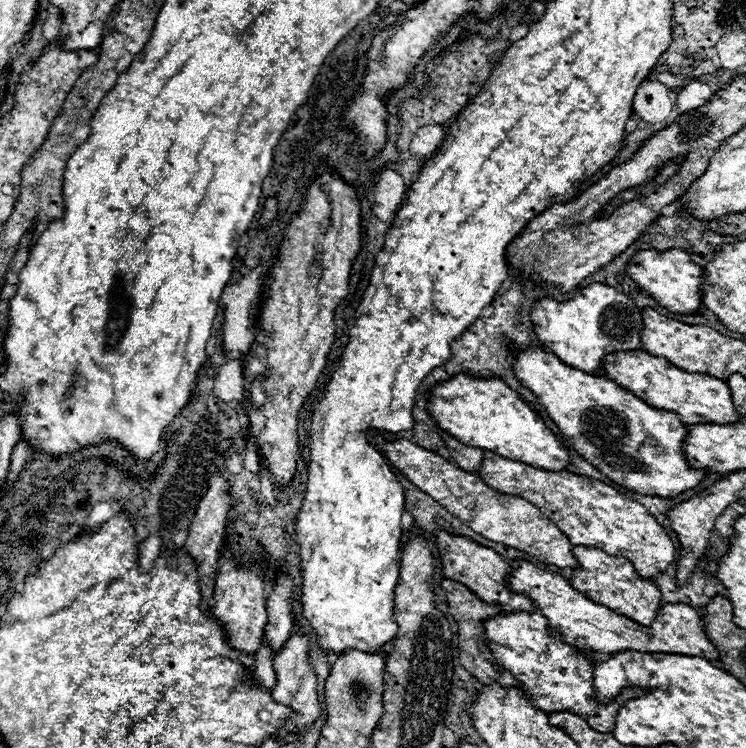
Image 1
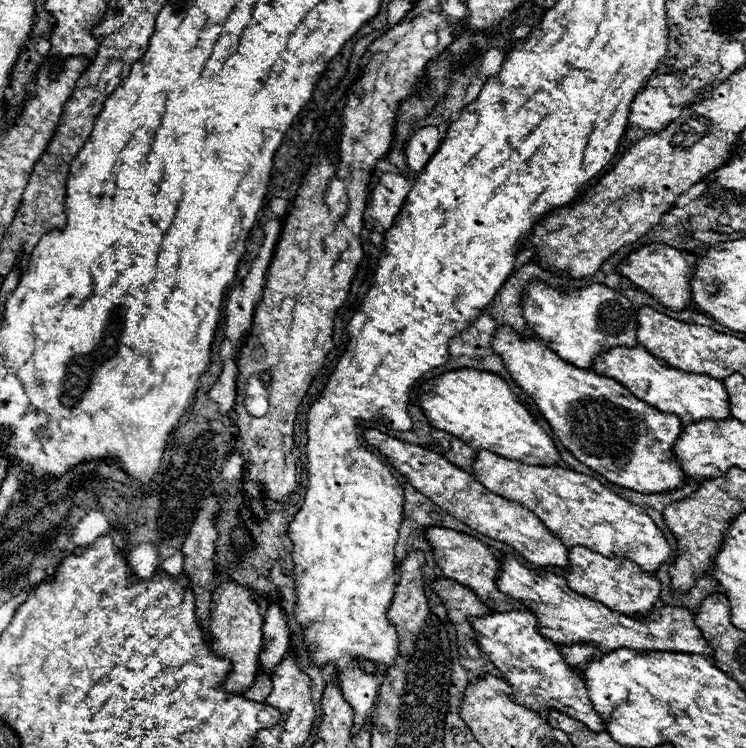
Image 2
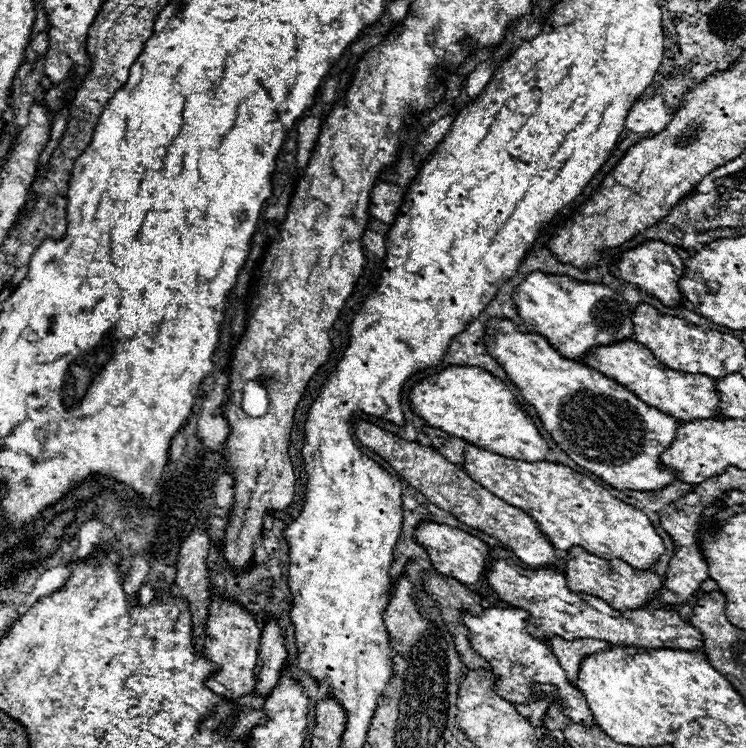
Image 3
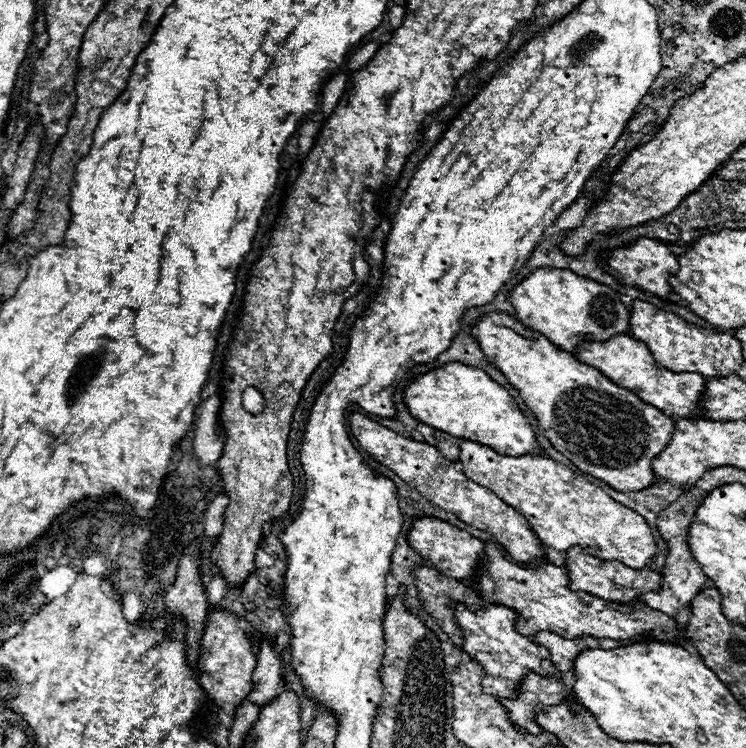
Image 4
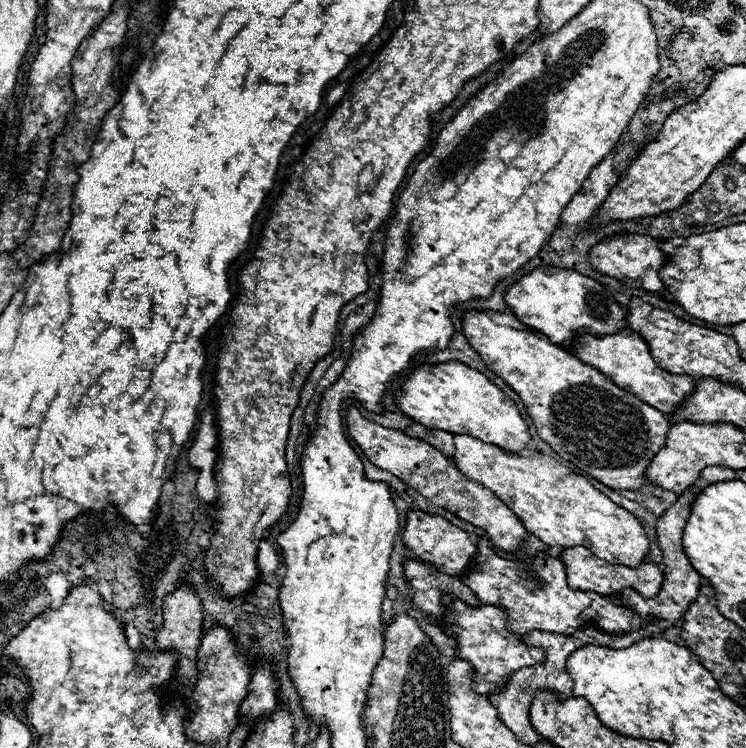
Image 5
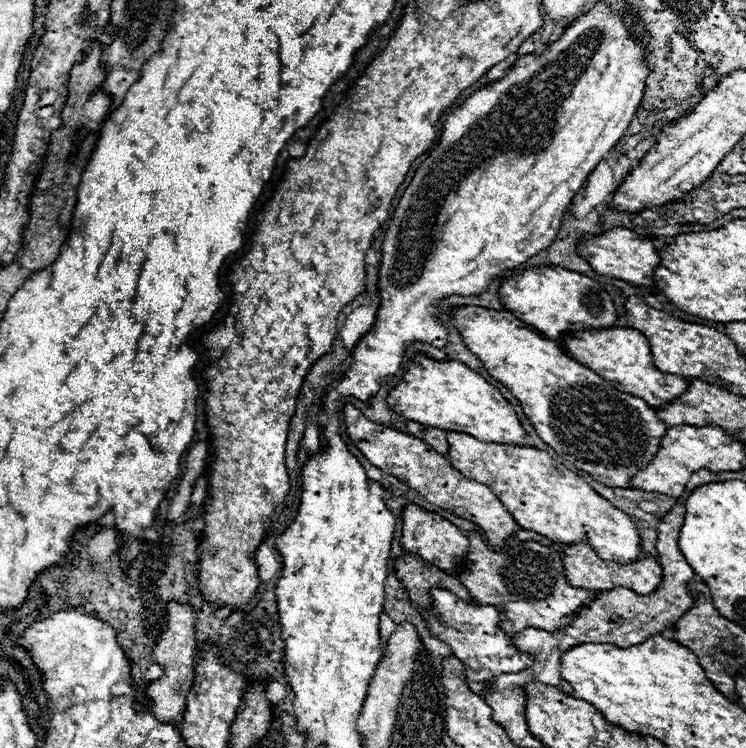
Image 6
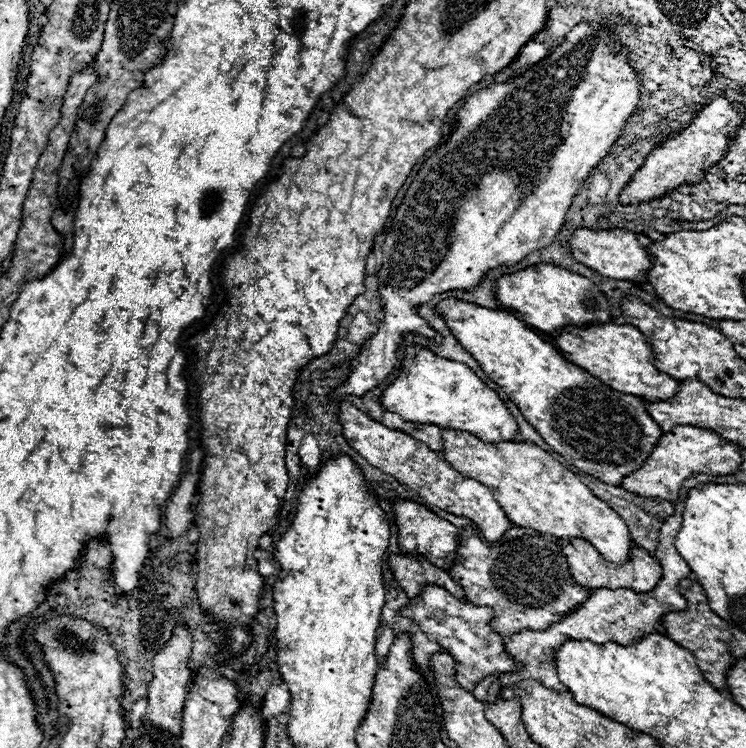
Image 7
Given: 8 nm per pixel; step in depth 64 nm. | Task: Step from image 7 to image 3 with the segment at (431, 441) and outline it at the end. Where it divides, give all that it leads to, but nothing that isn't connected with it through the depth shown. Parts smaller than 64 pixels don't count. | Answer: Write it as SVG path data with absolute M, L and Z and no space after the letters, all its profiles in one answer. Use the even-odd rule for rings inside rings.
M426 426L424 428L424 434L432 440L432 446L446 458L450 460L452 464L464 464L464 446L466 442L462 438L456 438L456 436L450 436L438 428L430 428Z

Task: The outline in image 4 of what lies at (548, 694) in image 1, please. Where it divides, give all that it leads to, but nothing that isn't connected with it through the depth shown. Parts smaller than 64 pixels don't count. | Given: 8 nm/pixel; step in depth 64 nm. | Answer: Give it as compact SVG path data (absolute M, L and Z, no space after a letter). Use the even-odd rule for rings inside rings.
M464 604L454 606L454 618L464 630L464 652L484 668L482 690L496 698L514 698L516 688L524 672L536 672L544 676L560 678L560 672L550 662L550 652L544 646L534 644L526 636L514 630L518 616L506 606L488 606L480 612L468 610Z

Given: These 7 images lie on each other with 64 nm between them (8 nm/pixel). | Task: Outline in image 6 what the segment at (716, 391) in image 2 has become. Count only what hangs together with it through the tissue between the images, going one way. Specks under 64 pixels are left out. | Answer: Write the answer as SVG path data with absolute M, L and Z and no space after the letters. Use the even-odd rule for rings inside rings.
M594 328L594 330L584 330L578 334L568 334L560 340L564 352L574 358L576 362L584 364L598 376L604 376L606 382L610 382L616 390L644 398L652 408L668 404L670 400L678 398L686 386L688 380L674 376L674 374L662 374L654 362L652 362L652 352L648 346L648 340L644 334L632 328Z

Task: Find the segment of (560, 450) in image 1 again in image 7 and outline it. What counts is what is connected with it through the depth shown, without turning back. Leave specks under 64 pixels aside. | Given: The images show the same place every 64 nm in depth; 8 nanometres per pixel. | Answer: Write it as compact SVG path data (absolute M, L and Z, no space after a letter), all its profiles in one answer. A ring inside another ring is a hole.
M420 344L406 346L396 378L382 392L380 404L386 412L400 414L404 420L472 432L474 436L480 436L480 440L488 442L514 440L518 430L498 394L490 390L466 364L440 358Z

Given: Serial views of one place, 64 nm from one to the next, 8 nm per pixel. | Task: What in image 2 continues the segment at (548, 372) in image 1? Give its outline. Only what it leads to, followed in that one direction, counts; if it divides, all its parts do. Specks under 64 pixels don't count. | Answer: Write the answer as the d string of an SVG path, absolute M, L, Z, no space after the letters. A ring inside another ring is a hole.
M498 326L490 342L492 350L502 358L512 380L522 388L524 394L528 394L536 402L556 440L562 442L562 446L572 452L578 462L602 474L608 482L622 488L636 488L636 492L666 492L668 488L680 488L680 484L686 482L680 464L672 458L672 446L682 432L682 422L674 414L660 412L650 404L638 400L630 390L626 390L612 378L600 376L590 368L568 364L536 336L520 338L520 334L510 326Z

